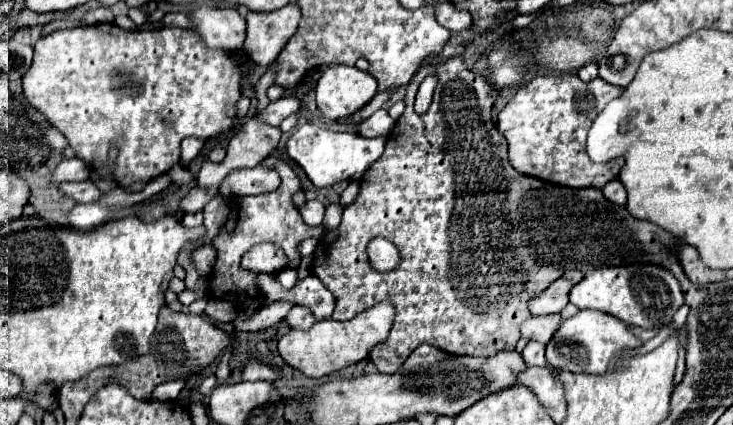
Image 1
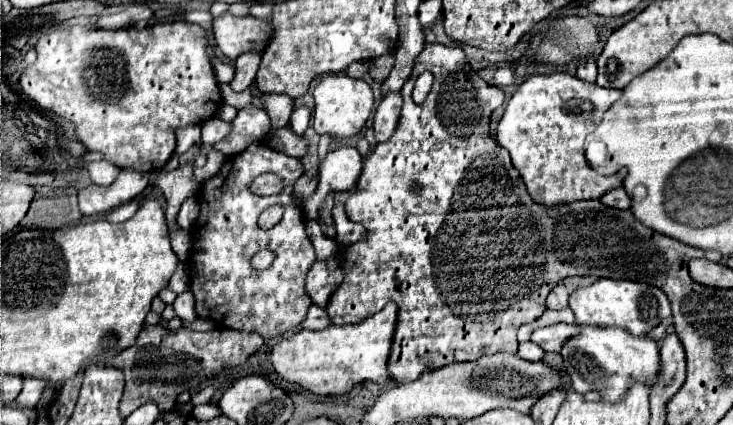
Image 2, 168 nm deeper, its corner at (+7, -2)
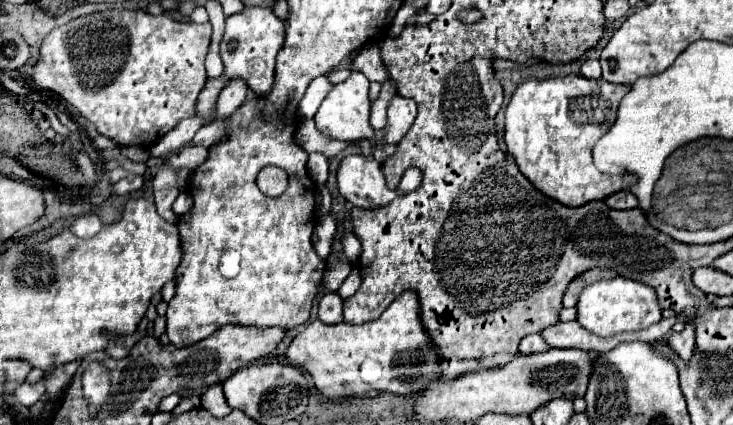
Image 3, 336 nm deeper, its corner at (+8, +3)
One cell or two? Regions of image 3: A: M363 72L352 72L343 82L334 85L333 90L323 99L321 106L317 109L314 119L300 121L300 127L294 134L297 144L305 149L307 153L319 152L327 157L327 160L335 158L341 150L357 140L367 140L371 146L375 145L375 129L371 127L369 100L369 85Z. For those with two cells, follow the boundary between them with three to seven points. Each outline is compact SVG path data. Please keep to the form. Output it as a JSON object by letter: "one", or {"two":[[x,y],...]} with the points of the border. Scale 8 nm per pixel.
{"A":{"two":[[314,119],[315,126],[324,135],[352,141]]}}

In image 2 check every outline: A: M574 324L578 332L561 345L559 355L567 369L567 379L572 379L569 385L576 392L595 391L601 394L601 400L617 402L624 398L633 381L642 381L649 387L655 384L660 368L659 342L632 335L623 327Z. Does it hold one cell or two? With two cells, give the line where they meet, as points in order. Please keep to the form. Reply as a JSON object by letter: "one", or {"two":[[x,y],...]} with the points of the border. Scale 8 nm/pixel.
{"A":"one"}

